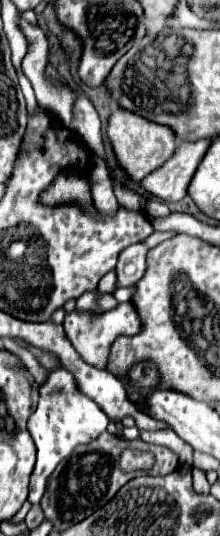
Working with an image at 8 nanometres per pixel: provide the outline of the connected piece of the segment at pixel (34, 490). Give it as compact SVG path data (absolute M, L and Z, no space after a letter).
M65 369L51 371L41 383L39 393L41 395L39 395L37 409L29 417L29 433L37 445L37 463L30 477L27 497L31 505L37 505L41 501L47 477L55 471L55 465L61 459L65 459L79 443L89 443L95 437L99 437L109 425L109 417L101 411L101 407L95 405L91 397L79 391L75 377Z

